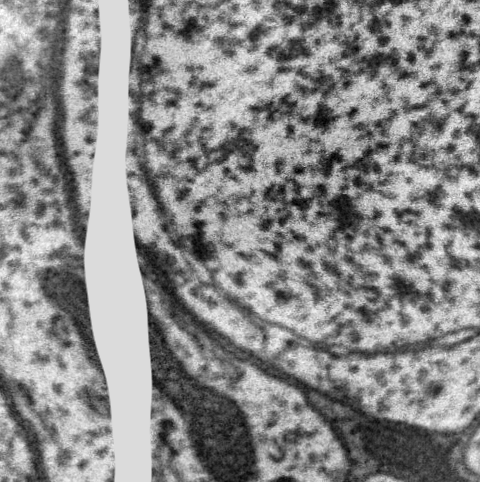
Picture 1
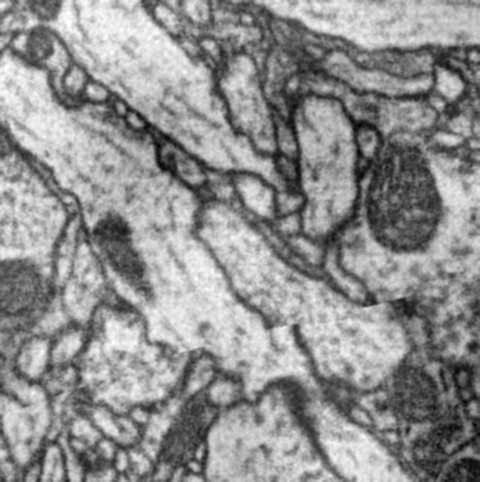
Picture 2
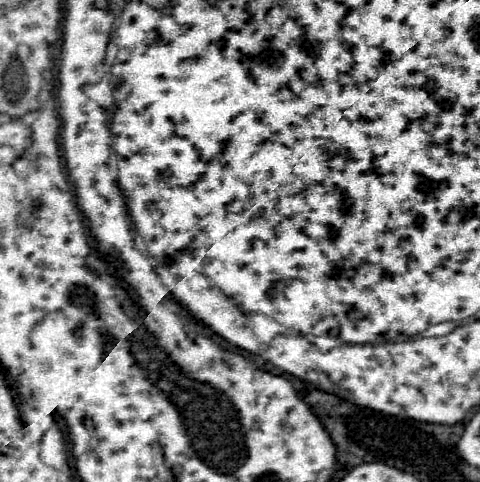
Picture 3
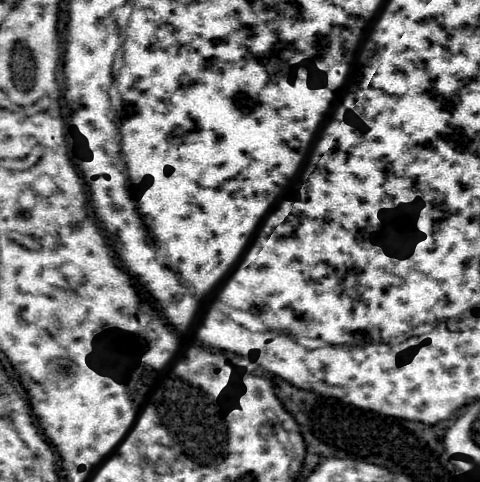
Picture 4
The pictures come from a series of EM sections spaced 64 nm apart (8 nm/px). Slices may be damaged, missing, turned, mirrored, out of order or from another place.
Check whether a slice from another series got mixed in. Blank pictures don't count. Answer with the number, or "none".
2

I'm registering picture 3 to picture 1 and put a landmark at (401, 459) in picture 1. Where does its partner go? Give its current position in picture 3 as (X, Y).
(397, 449)

